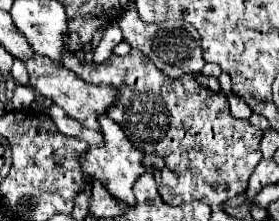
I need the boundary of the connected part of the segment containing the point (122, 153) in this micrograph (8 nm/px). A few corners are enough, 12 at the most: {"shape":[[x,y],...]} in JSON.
{"shape":[[99,115],[103,143],[81,169],[133,205],[133,183],[147,169],[121,127]]}

